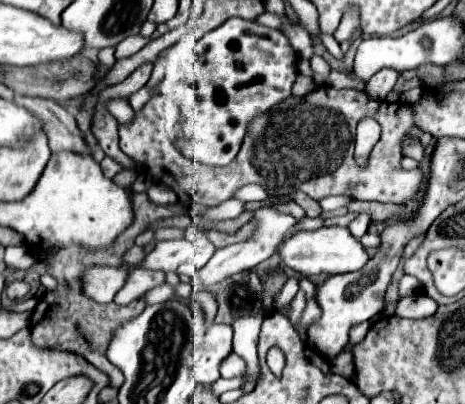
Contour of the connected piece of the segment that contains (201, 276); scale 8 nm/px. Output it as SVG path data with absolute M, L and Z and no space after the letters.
M262 206L258 210L254 210L254 220L256 220L256 228L252 232L252 236L246 240L246 242L240 242L240 244L232 244L232 246L226 246L226 248L220 248L214 252L214 256L208 260L208 264L192 278L192 292L200 292L208 286L214 286L226 278L230 278L232 274L236 272L244 272L244 270L250 270L254 268L256 264L268 260L274 252L276 252L276 246L282 242L282 238L294 228L296 220L294 216L290 214L284 214L284 212L278 212L276 208L272 206Z

